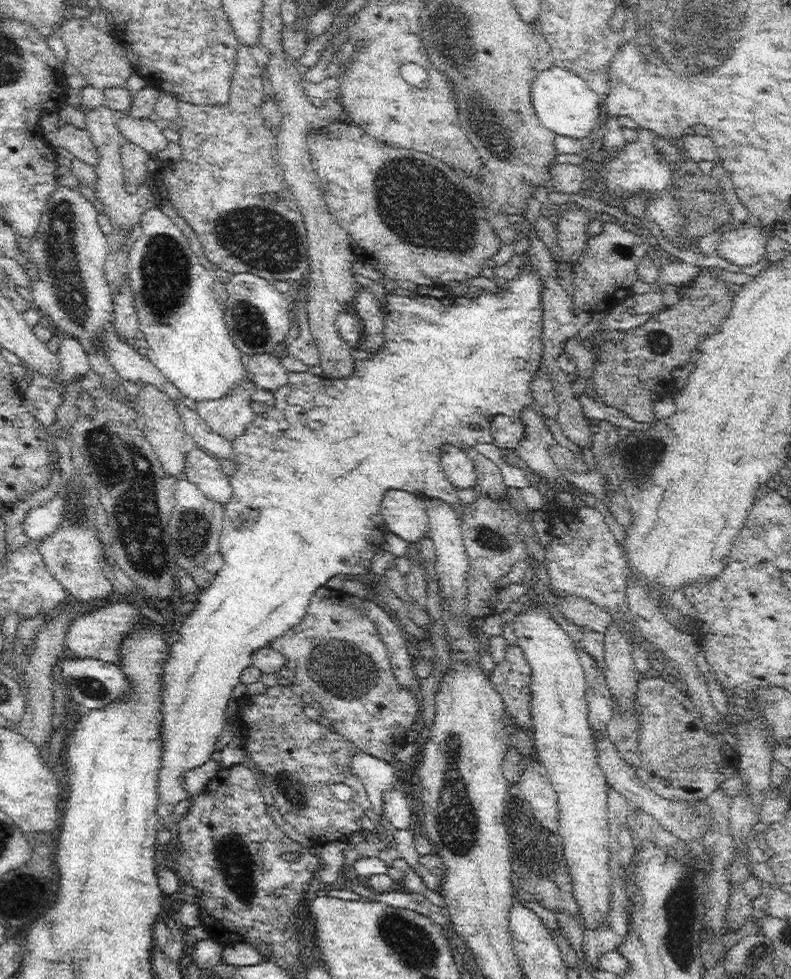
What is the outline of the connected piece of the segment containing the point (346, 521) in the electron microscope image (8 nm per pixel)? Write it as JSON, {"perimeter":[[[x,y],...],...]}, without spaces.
{"perimeter":[[[530,270],[520,273],[518,278],[508,281],[508,290],[501,290],[499,294],[486,293],[477,298],[466,297],[435,298],[426,295],[402,296],[392,293],[386,295],[385,304],[386,344],[382,350],[370,359],[355,360],[355,367],[350,376],[336,378],[323,374],[316,375],[306,370],[305,372],[288,373],[288,384],[280,390],[273,392],[275,401],[273,407],[264,414],[257,415],[248,426],[248,432],[234,440],[236,455],[239,462],[236,464],[231,482],[234,486],[234,498],[223,510],[223,524],[219,551],[224,557],[225,564],[216,573],[216,580],[212,587],[198,598],[199,604],[187,614],[187,618],[179,631],[180,639],[172,646],[171,662],[167,664],[166,682],[164,682],[164,756],[163,767],[160,770],[160,800],[159,818],[160,827],[168,826],[170,813],[174,804],[186,798],[177,786],[177,778],[186,769],[200,766],[209,761],[209,754],[214,751],[215,742],[223,732],[227,717],[226,709],[232,689],[239,682],[240,673],[253,664],[252,651],[280,636],[286,629],[298,624],[305,613],[307,604],[318,588],[325,587],[328,579],[339,574],[364,575],[371,568],[371,558],[382,547],[386,535],[390,532],[381,513],[381,500],[386,490],[408,491],[421,498],[436,498],[448,504],[458,500],[457,487],[448,479],[441,463],[438,462],[438,448],[444,442],[450,442],[458,447],[473,447],[480,442],[490,443],[491,422],[484,418],[500,415],[513,417],[521,415],[526,409],[533,406],[531,393],[532,382],[539,374],[541,365],[540,356],[540,331],[542,305],[540,304],[539,280]]]}

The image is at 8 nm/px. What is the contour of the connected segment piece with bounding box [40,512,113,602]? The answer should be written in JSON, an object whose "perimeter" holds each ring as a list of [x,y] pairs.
{"perimeter":[[[91,512],[91,522],[84,527],[60,528],[40,542],[40,552],[48,572],[66,588],[68,595],[72,595],[80,602],[113,596],[112,586],[106,579],[106,570],[103,568],[105,555],[94,533],[93,521]]]}

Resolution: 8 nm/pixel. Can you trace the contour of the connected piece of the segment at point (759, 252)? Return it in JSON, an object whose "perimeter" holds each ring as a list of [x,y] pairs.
{"perimeter":[[[738,221],[738,224],[722,234],[717,254],[734,265],[754,265],[764,258],[766,246],[772,238],[773,232],[768,225]]]}

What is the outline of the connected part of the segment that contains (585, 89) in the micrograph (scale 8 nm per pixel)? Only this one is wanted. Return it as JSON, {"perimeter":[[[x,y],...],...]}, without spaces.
{"perimeter":[[[554,64],[537,74],[532,84],[532,102],[537,118],[558,134],[586,140],[597,135],[601,127],[602,97],[580,75],[566,67]]]}

